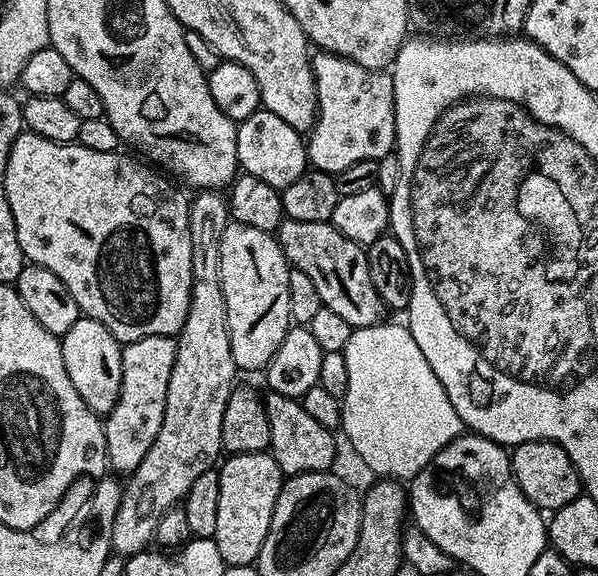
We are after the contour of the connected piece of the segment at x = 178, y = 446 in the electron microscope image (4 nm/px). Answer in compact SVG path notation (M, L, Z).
M202 190L195 196L198 197L190 200L194 275L190 309L182 331L176 337L178 349L172 366L172 378L168 378L164 422L148 454L144 454L136 470L129 473L122 489L120 510L116 510L112 549L122 558L132 557L151 547L158 535L160 518L164 518L169 508L181 505L188 490L192 490L192 482L196 482L200 474L211 471L224 452L224 410L236 387L236 369L228 338L228 310L220 282L220 238L232 217L227 197L221 191Z

